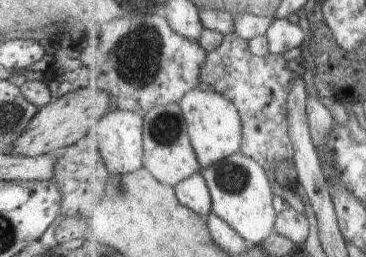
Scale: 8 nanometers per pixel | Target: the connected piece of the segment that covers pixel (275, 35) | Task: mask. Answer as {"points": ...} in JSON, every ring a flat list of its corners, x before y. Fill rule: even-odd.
{"points":[[277,19,268,31,270,47,274,54,282,55,306,43,306,29,290,19]]}

